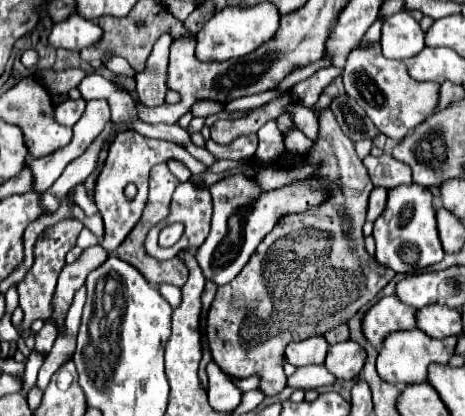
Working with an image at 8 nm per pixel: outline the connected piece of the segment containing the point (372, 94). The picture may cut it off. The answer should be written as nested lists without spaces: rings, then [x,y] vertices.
[[[379,42],[373,46],[355,48],[347,66],[343,68],[343,86],[347,96],[351,96],[373,120],[373,124],[391,140],[401,140],[415,126],[419,126],[427,114],[431,114],[439,100],[439,84],[437,82],[417,82],[409,76],[405,62],[389,60],[381,54]]]

